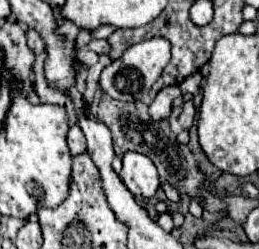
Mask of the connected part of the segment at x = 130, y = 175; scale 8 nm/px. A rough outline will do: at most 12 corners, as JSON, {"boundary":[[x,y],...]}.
{"boundary":[[124,154],[120,180],[136,200],[160,186],[148,156]]}

